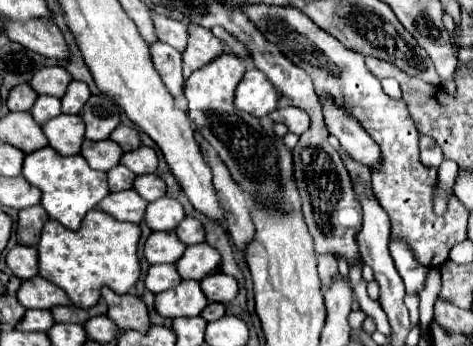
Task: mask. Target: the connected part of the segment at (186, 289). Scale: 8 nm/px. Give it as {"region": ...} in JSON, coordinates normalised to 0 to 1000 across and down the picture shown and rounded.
{"region":[[[385,812],[372,829],[342,841],[326,864],[330,899],[342,916],[414,916],[427,887],[436,887],[440,864],[427,853],[419,812]]]}

